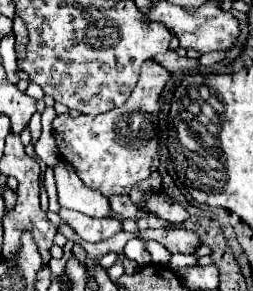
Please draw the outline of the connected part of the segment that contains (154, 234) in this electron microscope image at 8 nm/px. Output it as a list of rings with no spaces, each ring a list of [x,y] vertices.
[[[166,227],[166,229],[146,229],[136,235],[142,241],[158,241],[164,245],[172,255],[174,253],[184,253],[192,255],[196,249],[202,245],[200,237],[194,235],[194,231],[188,229],[178,229],[178,227]]]

